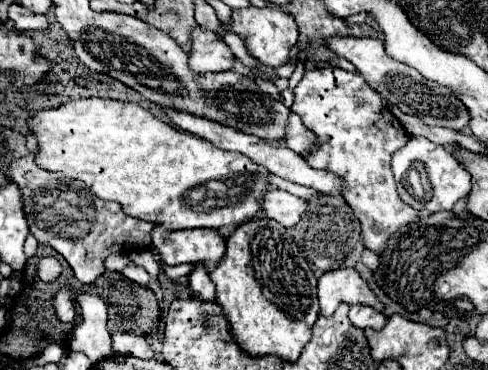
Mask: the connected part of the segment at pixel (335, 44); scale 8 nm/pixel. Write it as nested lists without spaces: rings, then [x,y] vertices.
[[[331,36],[325,38],[323,44],[337,54],[339,58],[349,60],[357,72],[363,76],[363,80],[375,90],[379,92],[383,98],[387,98],[391,104],[395,104],[401,112],[409,114],[409,116],[417,116],[419,120],[423,120],[429,126],[445,126],[451,130],[463,130],[469,124],[469,116],[467,116],[467,108],[463,108],[463,104],[459,104],[459,98],[455,98],[455,94],[431,80],[425,80],[415,68],[397,62],[395,58],[385,54],[383,42],[377,38],[355,38],[355,36]]]

